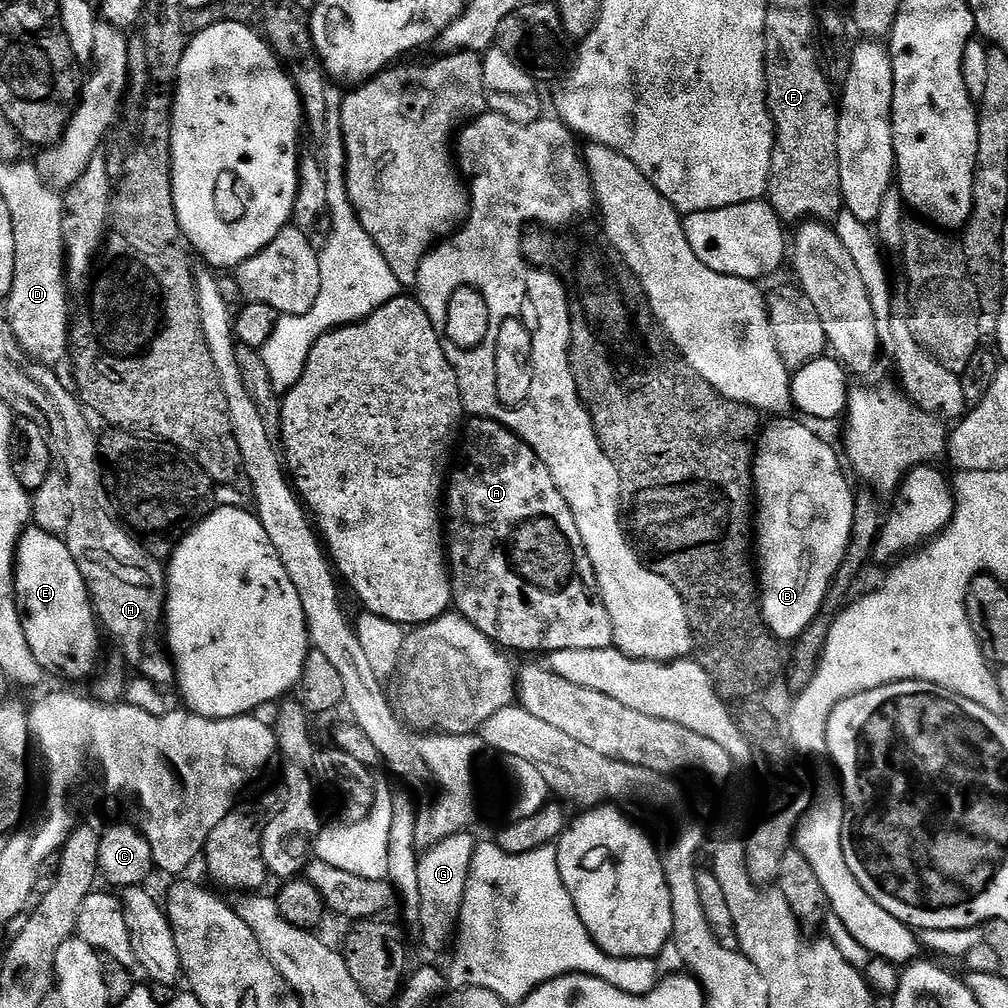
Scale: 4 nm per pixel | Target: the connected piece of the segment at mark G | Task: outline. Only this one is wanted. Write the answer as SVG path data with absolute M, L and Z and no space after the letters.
M465 830L450 838L443 839L420 855L418 866L419 922L418 931L422 934L425 946L430 950L442 949L451 941L457 926L465 897L466 879L469 877L470 863L478 838Z

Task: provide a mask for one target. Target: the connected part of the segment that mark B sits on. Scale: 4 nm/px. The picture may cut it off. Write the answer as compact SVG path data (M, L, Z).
M776 418L772 425L765 427L763 431L761 431L758 437L758 443L756 445L756 455L754 457L754 463L752 466L752 478L754 481L754 552L755 555L758 557L758 583L760 585L760 608L764 612L764 620L768 623L768 629L776 635L777 640L781 642L795 642L796 639L801 636L806 630L806 626L810 626L810 622L814 622L816 617L821 615L822 609L824 607L824 599L828 597L828 589L832 586L832 580L836 577L836 571L838 570L838 566L842 562L842 558L846 554L846 550L848 549L848 543L850 542L850 530L854 526L854 502L856 501L856 497L854 495L854 488L851 488L848 485L848 480L844 477L844 468L845 465L842 463L840 465L840 460L836 457L836 452L834 449L831 448L830 445L827 444L826 441L823 440L822 437L819 436L818 433L815 432L812 428L807 428L804 424L799 424L796 420L784 420L788 418Z

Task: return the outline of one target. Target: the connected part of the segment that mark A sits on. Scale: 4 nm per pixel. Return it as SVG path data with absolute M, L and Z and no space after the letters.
M473 416L463 425L458 455L446 480L446 555L452 577L452 602L455 611L465 616L475 628L482 630L482 634L486 634L486 638L493 640L501 649L511 650L513 653L547 654L558 650L602 650L613 647L614 626L600 597L600 590L596 587L594 566L586 554L586 546L582 546L582 534L578 534L578 526L574 522L574 514L570 514L570 506L566 506L566 498L562 498L546 462L538 458L535 450L506 425L490 420L487 416Z

